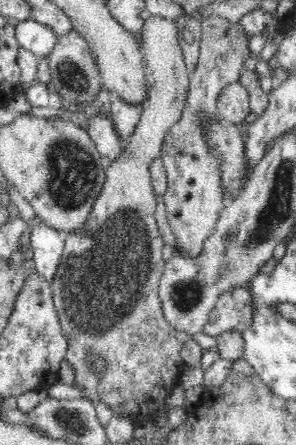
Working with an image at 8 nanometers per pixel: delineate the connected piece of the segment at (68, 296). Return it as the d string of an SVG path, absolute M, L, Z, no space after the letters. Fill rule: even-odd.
M150 16L145 20L145 24L140 30L140 49L147 66L149 66L149 82L148 88L148 100L143 104L143 110L134 128L133 134L126 140L125 145L122 147L121 154L112 161L110 166L106 169L106 178L103 184L103 188L97 196L96 201L93 204L92 212L90 213L88 222L83 230L79 230L73 233L66 233L63 235L65 246L63 254L61 255L61 262L57 267L56 273L50 282L52 286L54 309L57 311L58 321L60 322L62 332L66 335L66 341L68 342L67 354L64 359L75 368L75 384L83 390L83 396L91 402L101 402L103 405L113 412L114 417L122 417L131 419L131 416L150 416L152 417L161 411L164 406L164 400L168 394L171 394L173 390L173 382L177 382L177 374L179 374L179 362L183 362L183 358L179 353L181 352L182 345L175 338L176 330L167 322L167 319L163 316L161 310L161 299L158 293L158 282L161 278L161 273L164 268L165 261L161 257L161 250L165 246L164 238L161 237L160 227L157 220L155 220L155 193L153 192L152 178L149 174L149 166L152 165L153 160L159 157L161 154L161 148L163 146L163 140L165 133L181 118L186 100L189 92L189 74L187 74L187 68L183 61L183 53L179 42L177 41L177 26L174 20L168 20L161 16Z

